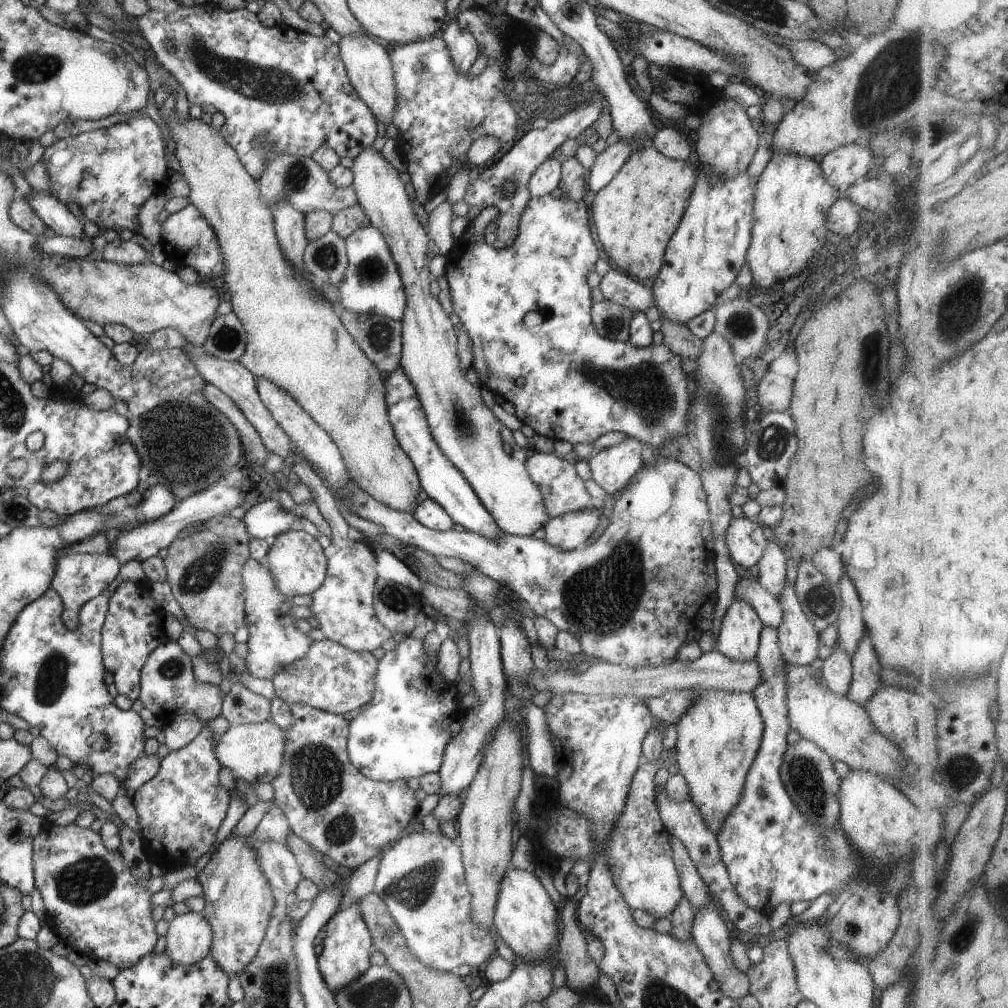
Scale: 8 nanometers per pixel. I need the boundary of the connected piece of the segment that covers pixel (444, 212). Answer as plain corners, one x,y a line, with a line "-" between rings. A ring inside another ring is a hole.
448,201
442,202
429,213
429,224
425,228
427,237
434,240
440,254
445,257
455,243
450,231
450,223
454,218
453,206

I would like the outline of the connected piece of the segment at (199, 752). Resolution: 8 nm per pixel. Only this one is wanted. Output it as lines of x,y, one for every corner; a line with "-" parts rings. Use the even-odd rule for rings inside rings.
205,724
200,734
186,746
170,751
161,760
159,771
133,794
132,804
139,816
139,836
151,862
161,864
165,872
194,865
198,858
214,848
216,833
226,816
231,791
218,781
221,764
214,751
214,736

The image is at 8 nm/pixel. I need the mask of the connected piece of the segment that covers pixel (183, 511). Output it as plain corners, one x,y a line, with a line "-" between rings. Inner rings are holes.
223,482
213,484
206,490
201,490
181,500
163,517
147,523
140,523
131,530
118,533
116,540
113,543
109,542
108,553
118,558
121,565
131,560
145,561
147,558
158,554
161,548
167,548
182,529
191,524
204,524
209,518
223,515
233,508
242,505
245,493
248,490
249,486
244,486
243,489
238,490
238,488
229,487

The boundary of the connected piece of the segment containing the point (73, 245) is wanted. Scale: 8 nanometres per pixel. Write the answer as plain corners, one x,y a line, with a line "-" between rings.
86,233
80,237
55,235
54,238
46,238
40,235
37,237
37,249
40,249
41,253
85,259
94,250
94,244

